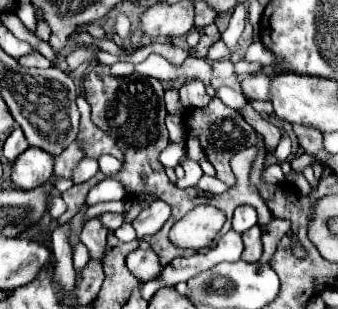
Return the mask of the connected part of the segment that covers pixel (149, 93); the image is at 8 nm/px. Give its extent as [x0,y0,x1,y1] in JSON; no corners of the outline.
[83,64,198,266]

